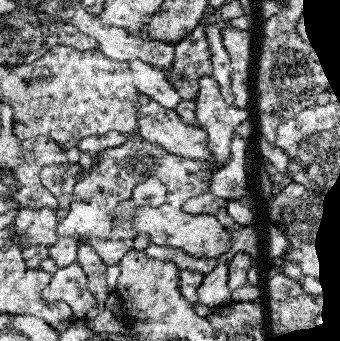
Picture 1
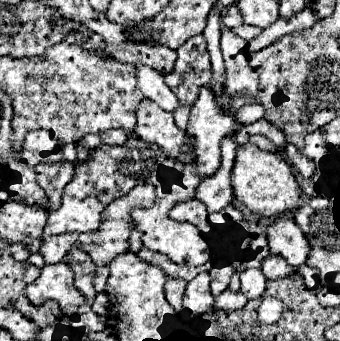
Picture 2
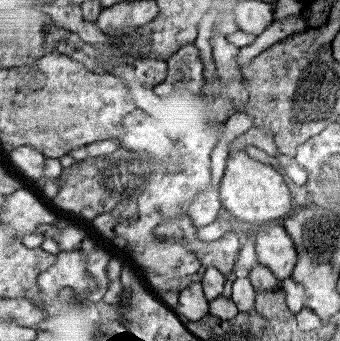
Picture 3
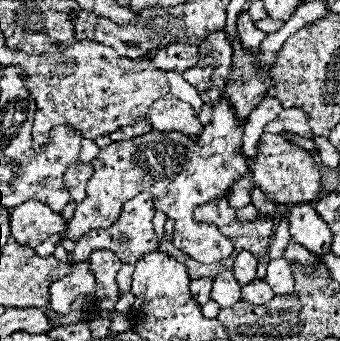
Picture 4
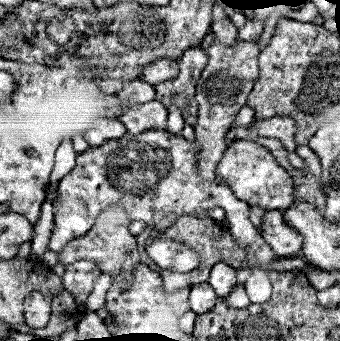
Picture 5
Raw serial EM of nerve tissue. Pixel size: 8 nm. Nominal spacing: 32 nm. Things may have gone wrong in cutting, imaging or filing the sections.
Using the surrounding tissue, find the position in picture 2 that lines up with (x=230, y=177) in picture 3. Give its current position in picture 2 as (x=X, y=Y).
(x=240, y=167)

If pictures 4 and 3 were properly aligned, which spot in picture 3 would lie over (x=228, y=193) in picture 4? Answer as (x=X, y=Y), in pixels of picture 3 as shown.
(x=191, y=213)

